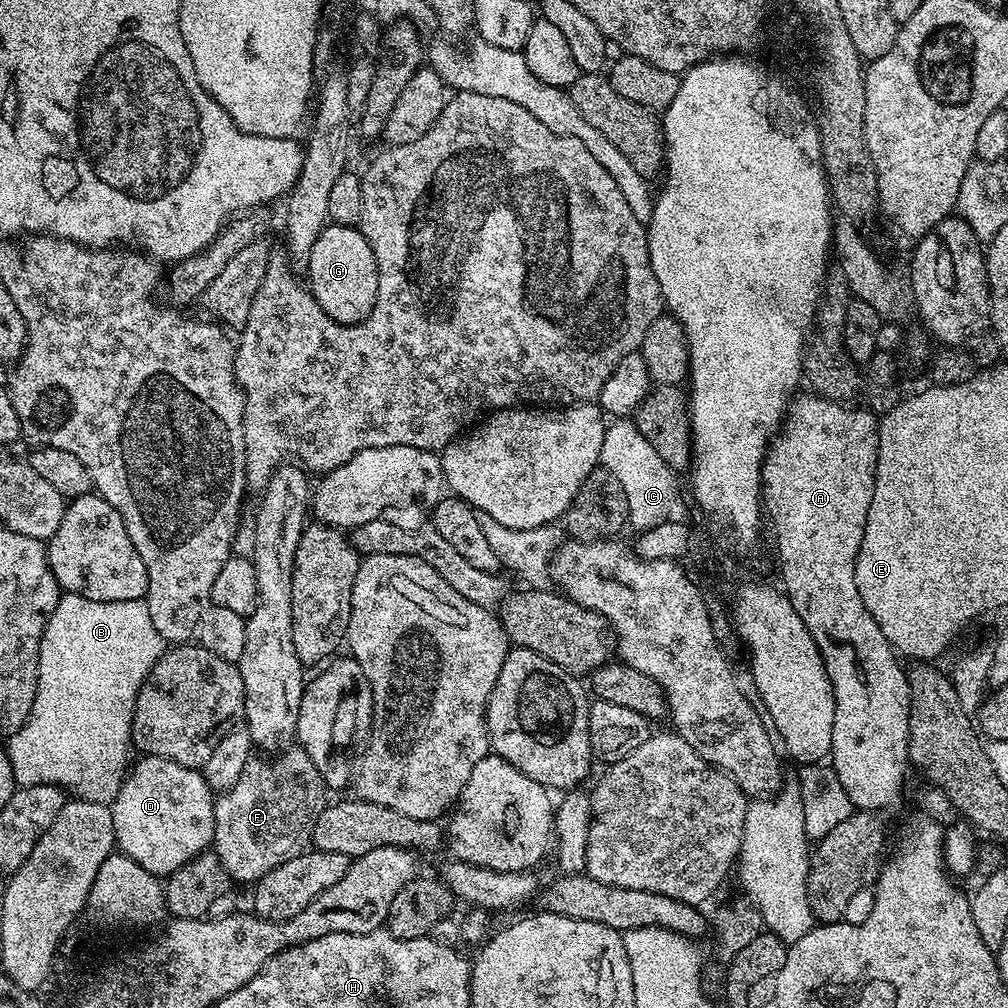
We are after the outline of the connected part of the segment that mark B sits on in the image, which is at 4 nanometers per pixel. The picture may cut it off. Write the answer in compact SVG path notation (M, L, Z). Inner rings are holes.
M64 592L42 634L34 706L28 721L6 740L6 751L17 785L29 788L39 784L56 784L73 797L111 805L129 771L128 755L134 752L132 715L136 712L136 695L165 651L166 641L158 630L154 630L150 610L144 600L94 602L90 598Z

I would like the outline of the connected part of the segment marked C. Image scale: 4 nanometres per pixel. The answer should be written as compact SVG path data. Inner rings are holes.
M618 418L605 427L599 465L608 469L621 483L626 495L629 525L634 526L635 531L648 531L666 522L687 521L690 506L687 499L682 498L675 471L665 463L654 446L642 437L642 432L633 421Z

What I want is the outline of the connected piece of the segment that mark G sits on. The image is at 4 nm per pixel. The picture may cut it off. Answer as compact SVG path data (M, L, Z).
M329 223L328 227L322 230L322 234L318 234L318 242L314 242L314 250L310 250L310 262L306 269L306 284L310 289L311 299L318 302L318 306L322 306L322 310L326 310L326 314L330 314L330 318L334 318L334 322L339 324L357 324L366 319L372 312L372 307L376 305L376 295L378 294L378 270L376 269L376 253L373 245L370 243L369 237L365 235L359 227L350 224L333 224Z

